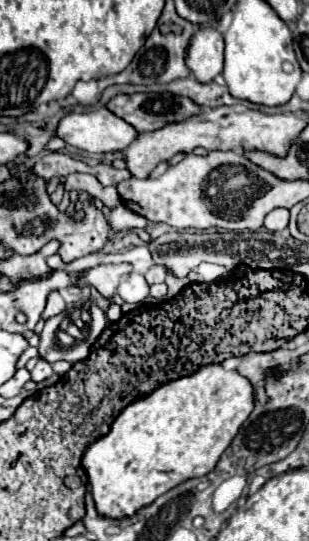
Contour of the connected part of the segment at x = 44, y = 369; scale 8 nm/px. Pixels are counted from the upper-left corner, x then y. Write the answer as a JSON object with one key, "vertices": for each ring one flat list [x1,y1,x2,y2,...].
{"vertices":[[37,359,37,365,35,365,35,369,31,371,31,379,35,381,35,383,39,383,39,381,43,381,43,379,47,379,49,375,53,375,53,369,51,369,51,363,47,363,45,359]]}

